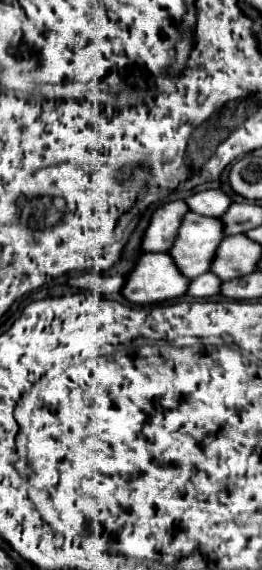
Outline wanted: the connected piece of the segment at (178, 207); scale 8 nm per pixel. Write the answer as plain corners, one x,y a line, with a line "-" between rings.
171,201
155,209
141,239
141,249
145,253
167,253
187,211
189,207
183,201

